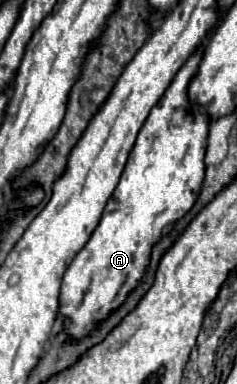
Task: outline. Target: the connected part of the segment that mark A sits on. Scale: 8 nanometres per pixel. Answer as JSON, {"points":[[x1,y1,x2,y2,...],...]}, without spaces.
{"points":[[197,48,149,112,137,134,121,180,103,210,99,226,63,276,59,312,65,318,63,330,73,340,89,334,97,322,105,320,125,302,127,294,145,274,151,248,161,238,161,230,185,216,199,196,205,176,203,156,207,146,209,116,193,112,187,88,197,74,201,56,203,52]]}

